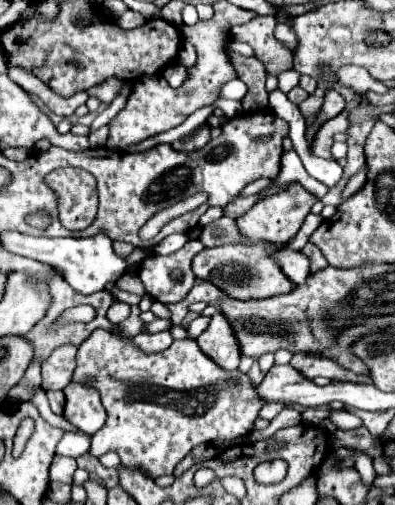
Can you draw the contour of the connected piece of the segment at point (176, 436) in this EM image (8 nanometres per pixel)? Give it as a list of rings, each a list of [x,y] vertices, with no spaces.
[[[137,304],[131,306],[131,316],[119,326],[123,332],[121,336],[107,330],[95,330],[77,350],[77,368],[73,380],[85,384],[85,380],[93,378],[95,382],[91,382],[91,386],[101,392],[101,402],[107,413],[104,426],[92,436],[90,454],[98,458],[107,452],[117,452],[123,468],[159,478],[163,474],[173,474],[175,466],[189,454],[193,446],[221,442],[225,448],[229,448],[235,446],[241,436],[255,430],[255,420],[263,402],[257,402],[253,386],[243,372],[221,370],[199,350],[197,342],[191,338],[175,340],[165,352],[151,356],[143,354],[129,342],[133,334],[139,334],[145,328]]]

